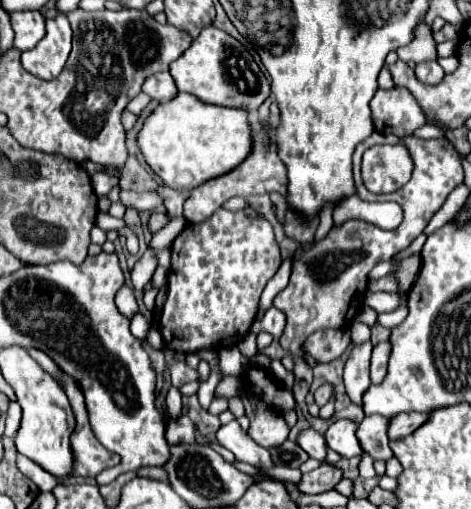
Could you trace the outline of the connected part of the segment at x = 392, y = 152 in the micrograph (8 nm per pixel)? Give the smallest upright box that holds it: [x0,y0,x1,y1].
[361,146,413,194]

